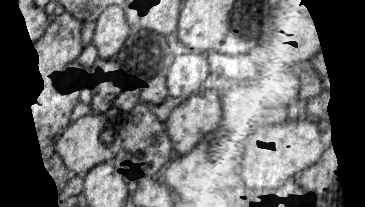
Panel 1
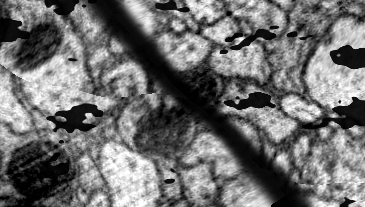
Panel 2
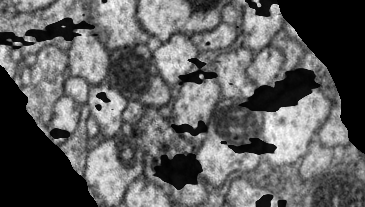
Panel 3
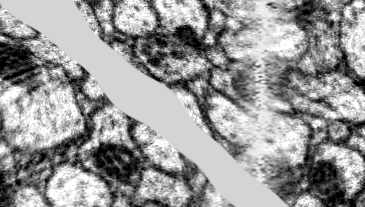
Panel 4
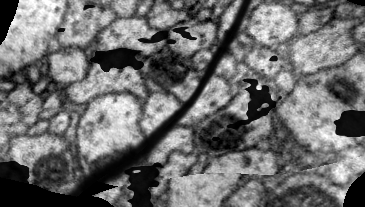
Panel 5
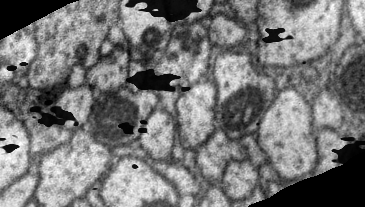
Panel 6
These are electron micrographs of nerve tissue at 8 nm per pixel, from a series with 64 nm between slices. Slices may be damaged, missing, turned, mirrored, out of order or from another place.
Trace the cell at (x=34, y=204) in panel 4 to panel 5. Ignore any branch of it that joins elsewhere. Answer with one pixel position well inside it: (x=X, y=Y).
(x=244, y=201)

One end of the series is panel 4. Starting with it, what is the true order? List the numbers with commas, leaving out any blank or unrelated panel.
4, 6, 1, 3, 2, 5

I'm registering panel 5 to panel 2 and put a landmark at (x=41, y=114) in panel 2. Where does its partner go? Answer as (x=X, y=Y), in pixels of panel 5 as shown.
(x=354, y=149)

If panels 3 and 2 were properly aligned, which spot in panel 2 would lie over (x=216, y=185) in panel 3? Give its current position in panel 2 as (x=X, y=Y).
(x=108, y=70)

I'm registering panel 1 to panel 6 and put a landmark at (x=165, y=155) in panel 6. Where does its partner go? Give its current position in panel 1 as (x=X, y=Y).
(x=207, y=68)

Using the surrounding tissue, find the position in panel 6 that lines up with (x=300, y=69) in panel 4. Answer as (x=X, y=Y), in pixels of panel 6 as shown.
(x=73, y=140)

